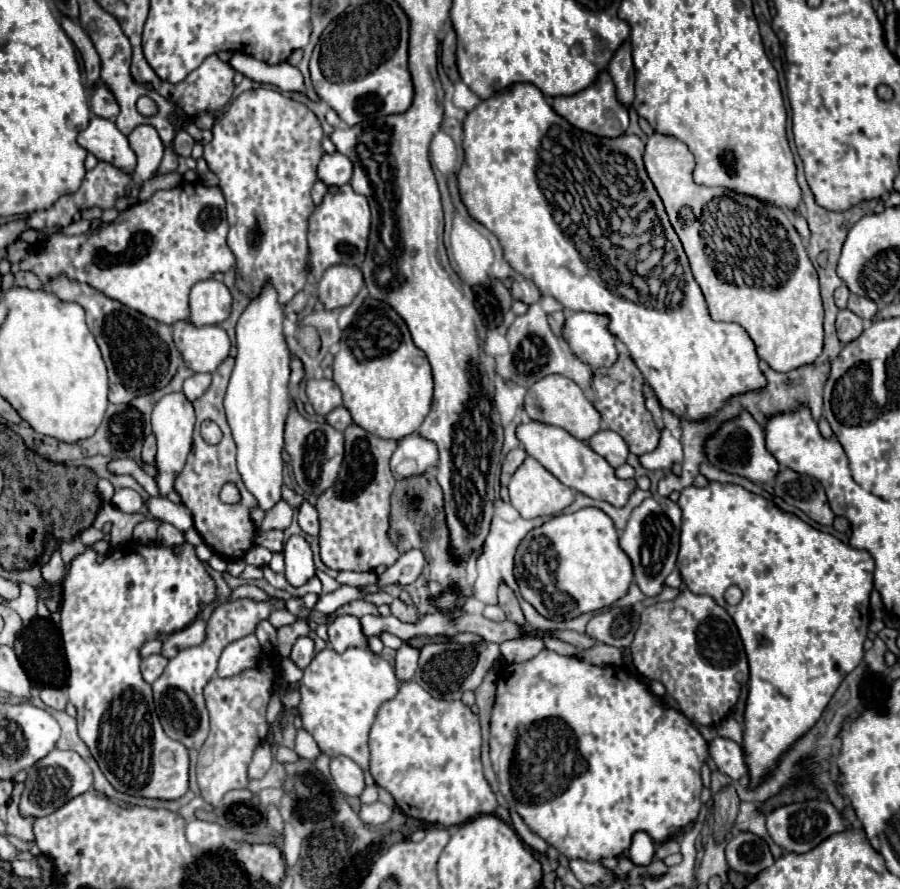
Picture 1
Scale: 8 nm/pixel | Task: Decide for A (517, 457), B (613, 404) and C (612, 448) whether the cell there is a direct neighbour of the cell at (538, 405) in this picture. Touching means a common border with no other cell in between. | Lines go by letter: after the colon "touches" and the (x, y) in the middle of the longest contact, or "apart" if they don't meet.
A: apart
B: touches (600, 415)
C: touches (594, 434)

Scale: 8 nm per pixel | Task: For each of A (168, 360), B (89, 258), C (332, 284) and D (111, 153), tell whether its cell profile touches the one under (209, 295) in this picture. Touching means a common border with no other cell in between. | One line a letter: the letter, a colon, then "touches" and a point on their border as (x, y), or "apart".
A: apart
B: touches (189, 293)
C: apart
D: apart

